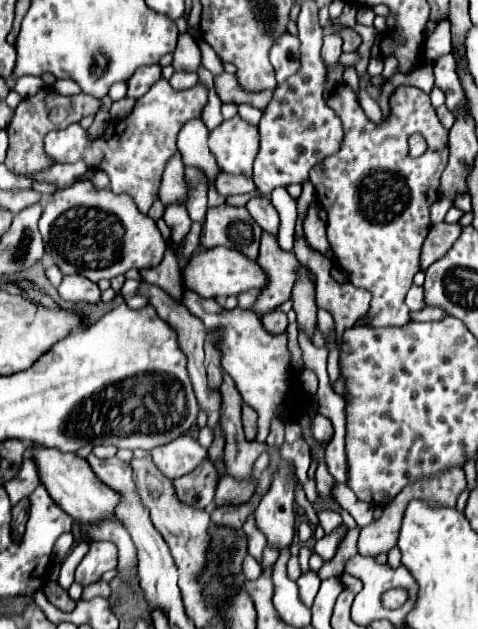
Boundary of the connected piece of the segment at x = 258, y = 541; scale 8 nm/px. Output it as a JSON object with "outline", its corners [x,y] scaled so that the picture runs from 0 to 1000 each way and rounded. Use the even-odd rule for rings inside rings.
{"outline":[[[523,819],[523,825],[510,831],[510,841],[515,841],[515,851],[519,851],[519,879],[531,889],[544,889],[548,876],[556,870],[556,854],[548,847],[540,847],[540,841],[531,838],[531,819]]]}

